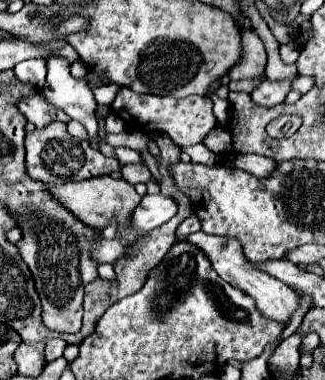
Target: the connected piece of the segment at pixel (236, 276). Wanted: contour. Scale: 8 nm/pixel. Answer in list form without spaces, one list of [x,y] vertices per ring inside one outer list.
[[[195,232],[195,234],[189,234],[187,236],[187,242],[195,244],[197,248],[201,248],[205,252],[205,256],[211,260],[215,272],[225,280],[229,282],[233,288],[239,288],[243,292],[247,292],[255,304],[259,306],[259,312],[263,318],[269,318],[269,320],[275,320],[283,326],[287,326],[295,314],[295,310],[299,308],[301,304],[301,298],[295,290],[291,290],[287,284],[271,278],[269,274],[257,270],[245,256],[243,256],[243,250],[241,250],[241,244],[235,240],[235,238],[225,238],[225,236],[209,236],[205,232]]]

